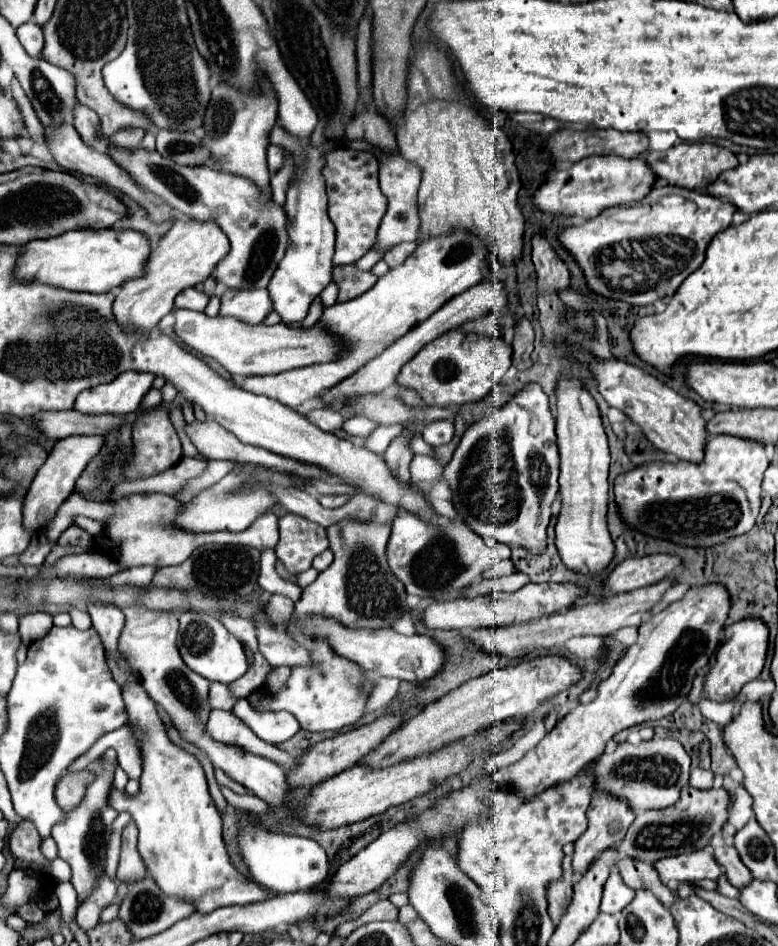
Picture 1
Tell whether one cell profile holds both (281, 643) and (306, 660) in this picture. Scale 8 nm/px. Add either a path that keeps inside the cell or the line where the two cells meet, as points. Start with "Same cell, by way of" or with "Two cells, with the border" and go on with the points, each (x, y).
Same cell, by way of (290, 656)

